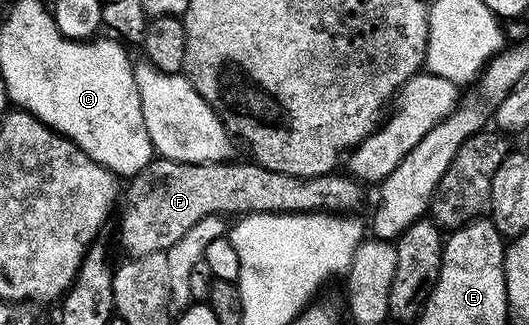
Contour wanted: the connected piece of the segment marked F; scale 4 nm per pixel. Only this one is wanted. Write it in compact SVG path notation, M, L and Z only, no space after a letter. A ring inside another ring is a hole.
M166 159L148 160L147 166L130 178L123 218L119 221L119 241L127 255L144 257L150 253L166 253L201 219L215 214L351 211L359 201L360 182L347 175L339 177L338 172L323 177L290 177L269 171L247 159L234 161L181 163Z

